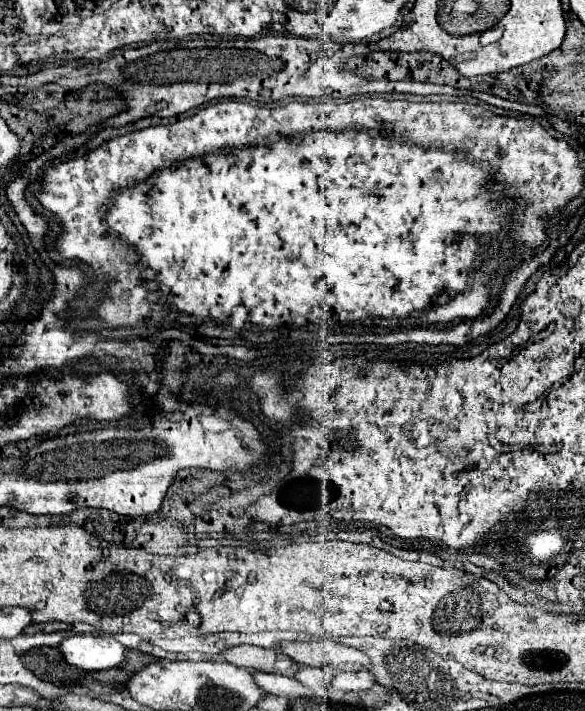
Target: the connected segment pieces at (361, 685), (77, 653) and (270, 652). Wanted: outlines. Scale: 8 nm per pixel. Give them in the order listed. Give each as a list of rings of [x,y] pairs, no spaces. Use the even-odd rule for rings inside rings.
[[[357,671],[357,673],[337,673],[331,681],[335,689],[341,691],[367,691],[375,685],[373,673],[369,671]]]
[[[71,635],[63,639],[61,653],[67,663],[85,671],[115,669],[127,657],[127,649],[111,635]]]
[[[237,645],[223,651],[225,659],[237,667],[255,669],[263,673],[275,673],[275,661],[279,653],[275,649],[255,647],[255,645]]]

